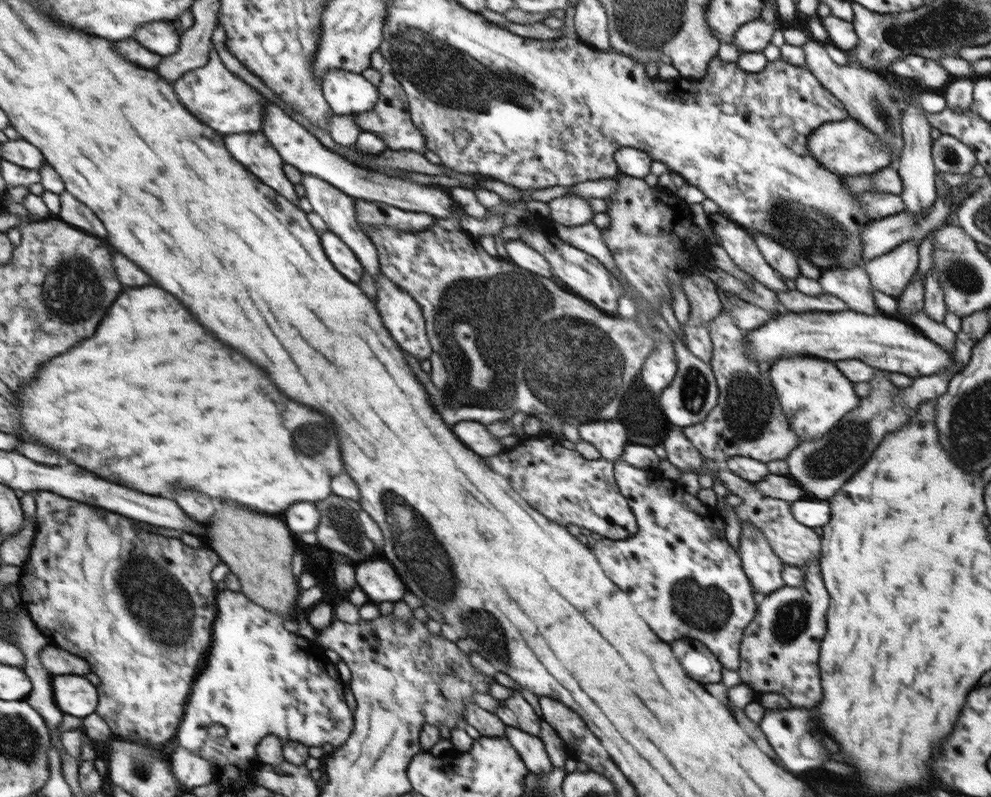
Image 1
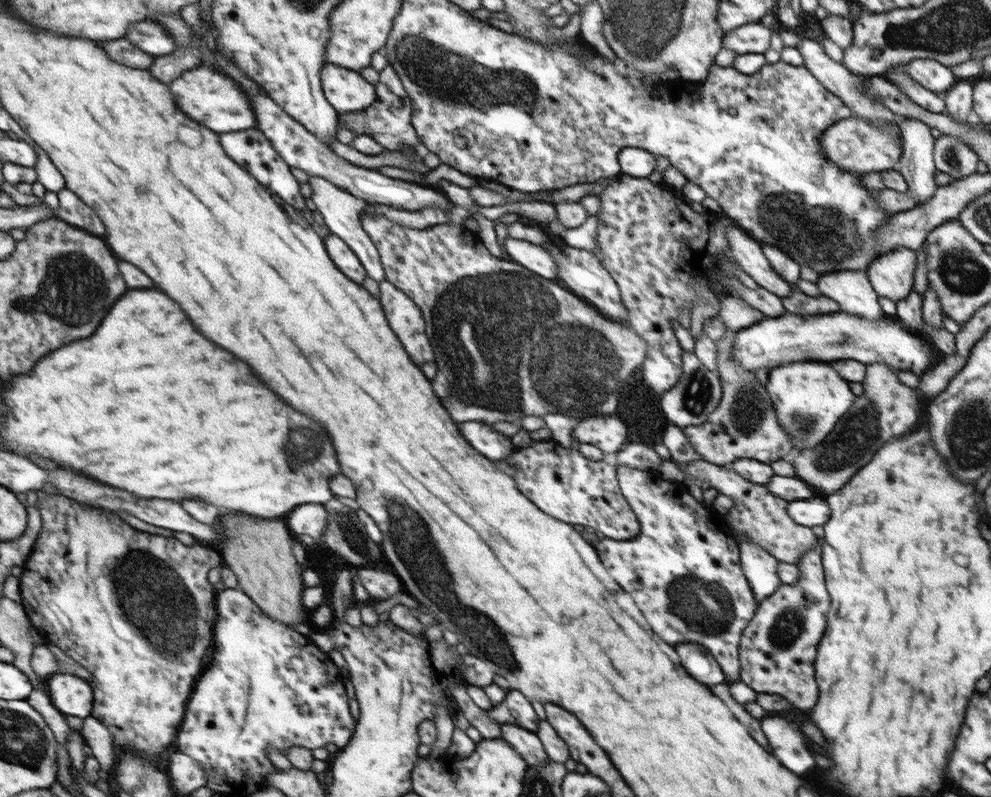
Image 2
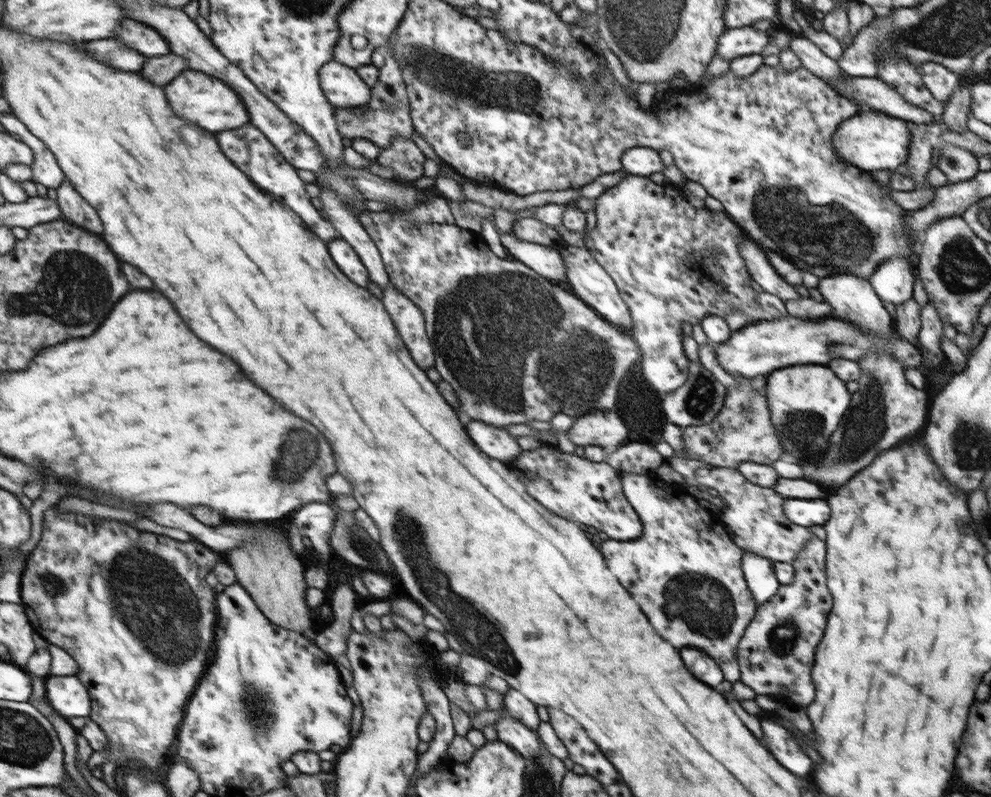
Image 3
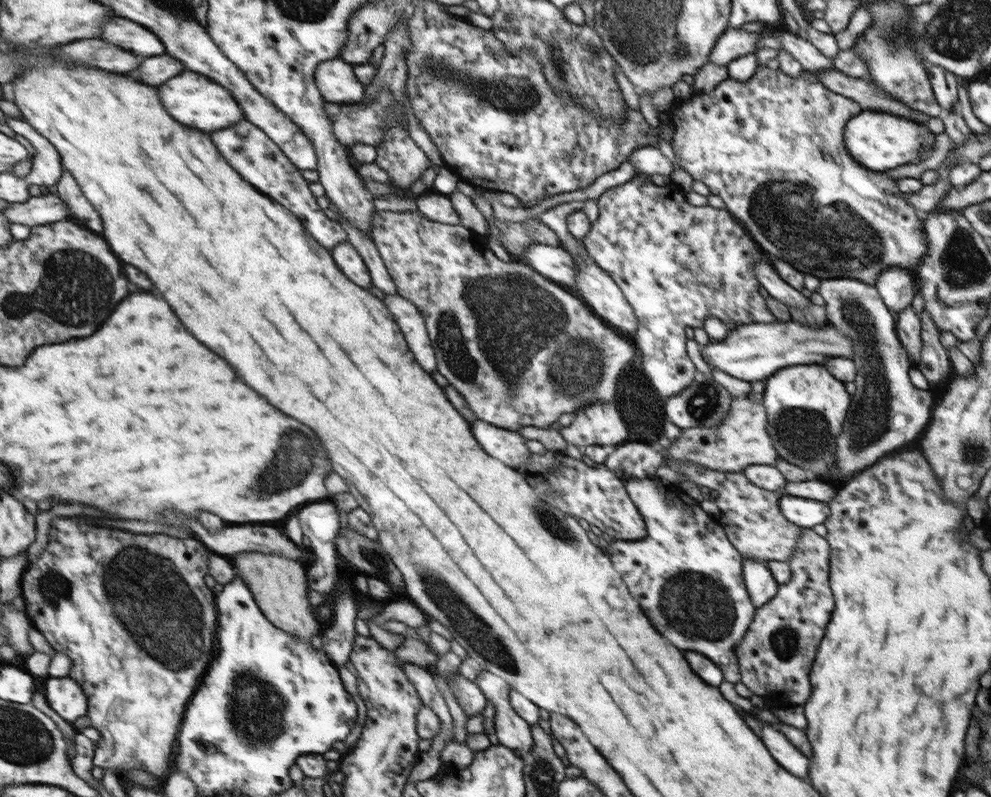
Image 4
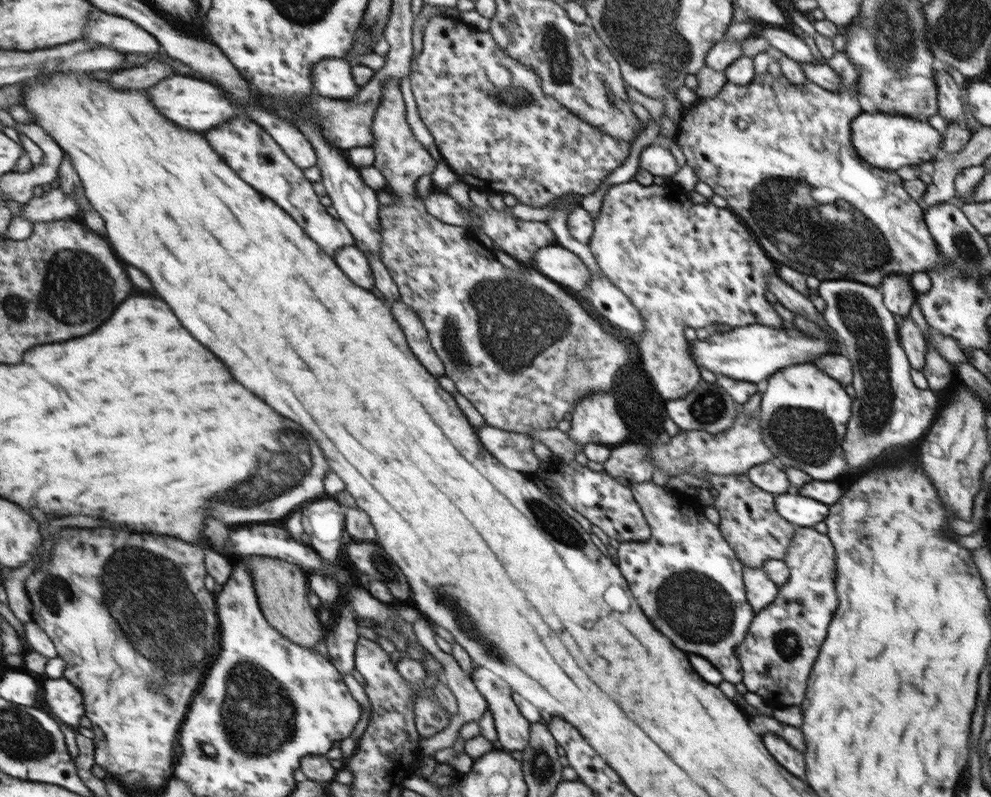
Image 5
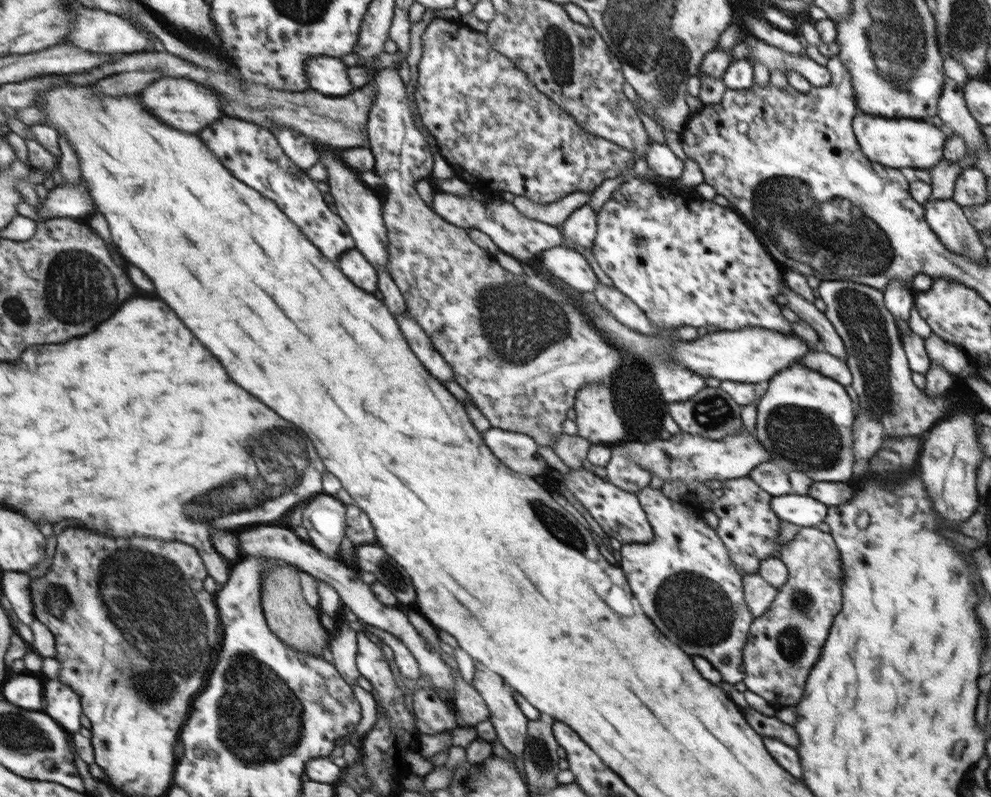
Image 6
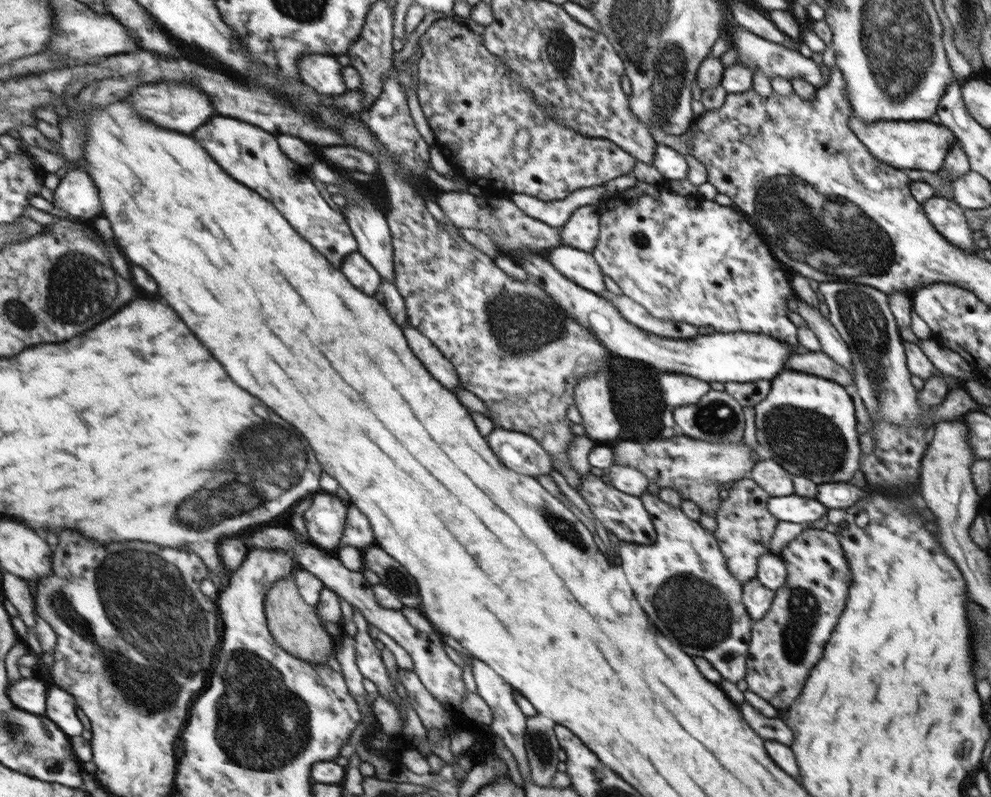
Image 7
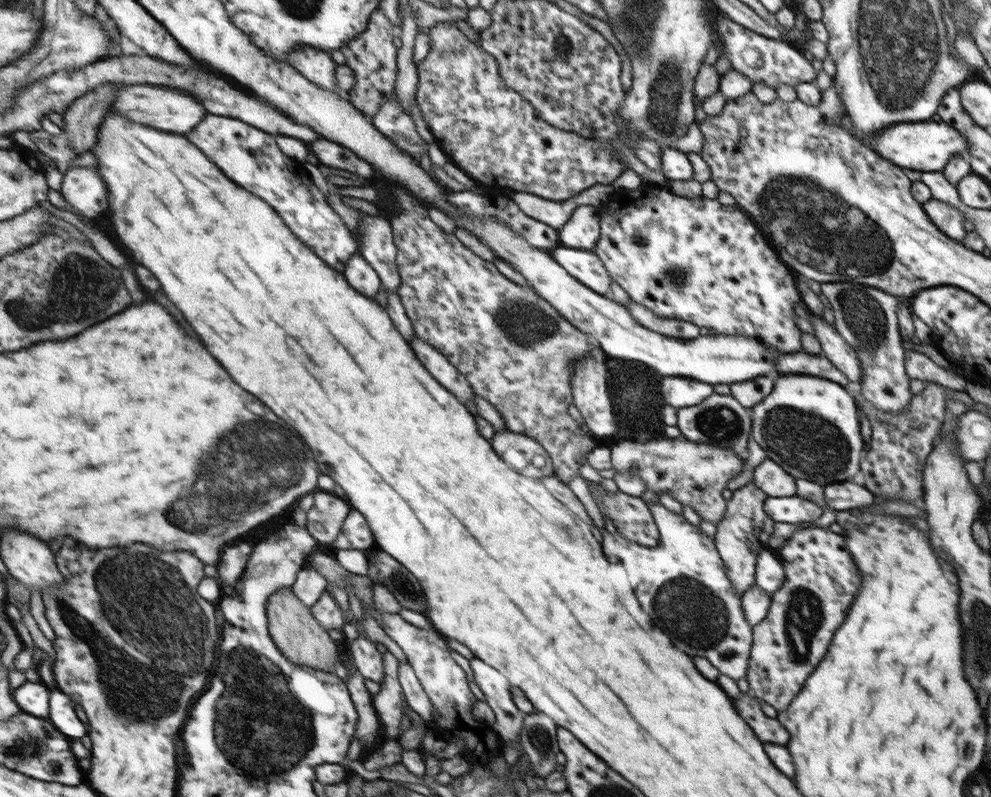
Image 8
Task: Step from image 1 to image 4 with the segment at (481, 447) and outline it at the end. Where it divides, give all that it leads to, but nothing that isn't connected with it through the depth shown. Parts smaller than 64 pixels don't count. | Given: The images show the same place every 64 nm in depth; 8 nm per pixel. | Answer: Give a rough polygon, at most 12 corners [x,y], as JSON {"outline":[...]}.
{"outline":[[480,419],[480,446],[516,468],[532,459],[524,436]]}

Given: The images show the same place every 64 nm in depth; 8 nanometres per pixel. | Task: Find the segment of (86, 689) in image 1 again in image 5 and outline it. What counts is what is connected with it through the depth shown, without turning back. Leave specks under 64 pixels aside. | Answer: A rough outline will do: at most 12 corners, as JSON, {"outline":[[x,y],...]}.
{"outline":[[68,678],[45,682],[45,703],[77,730],[86,716],[82,689]]}

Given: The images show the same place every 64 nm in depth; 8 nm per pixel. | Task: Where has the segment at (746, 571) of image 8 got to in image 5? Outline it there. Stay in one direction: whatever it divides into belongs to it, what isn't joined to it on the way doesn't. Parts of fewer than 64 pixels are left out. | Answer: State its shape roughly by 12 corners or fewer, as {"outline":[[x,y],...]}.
{"outline":[[747,473],[704,475],[746,567],[783,560],[797,526]]}

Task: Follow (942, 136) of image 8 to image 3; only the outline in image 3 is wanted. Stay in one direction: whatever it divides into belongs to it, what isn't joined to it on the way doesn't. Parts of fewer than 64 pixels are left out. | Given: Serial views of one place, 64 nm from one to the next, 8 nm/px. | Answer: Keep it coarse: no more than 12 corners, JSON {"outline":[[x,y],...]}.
{"outline":[[866,112],[843,120],[831,148],[864,172],[908,160],[908,121]]}

